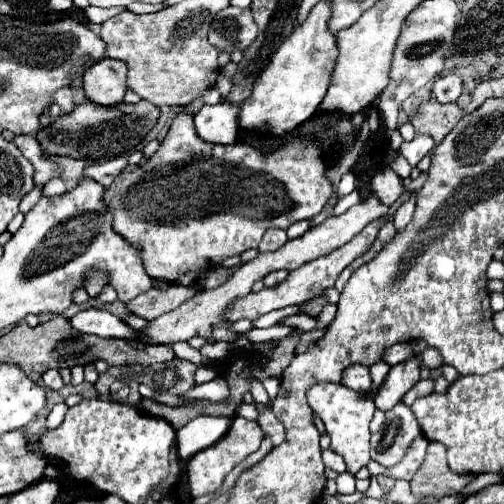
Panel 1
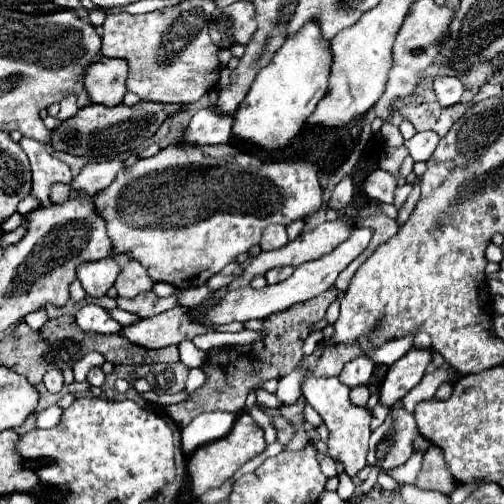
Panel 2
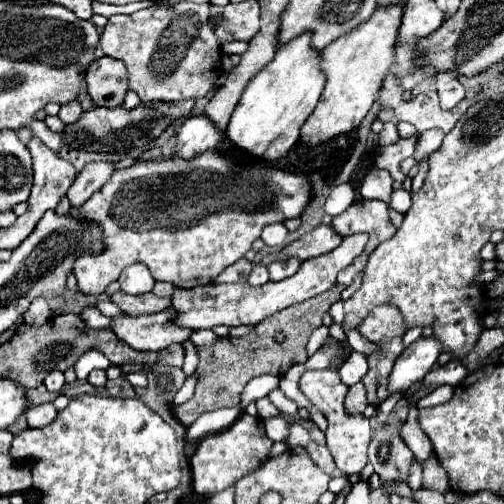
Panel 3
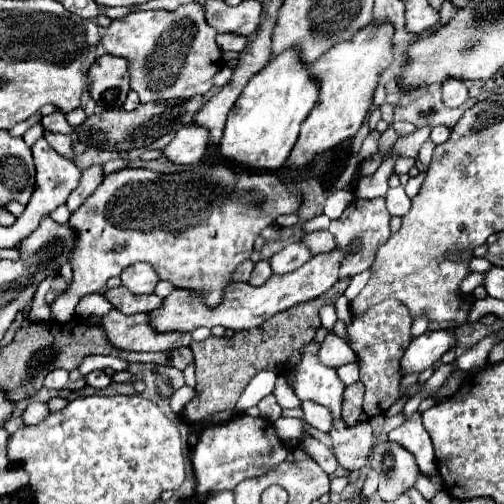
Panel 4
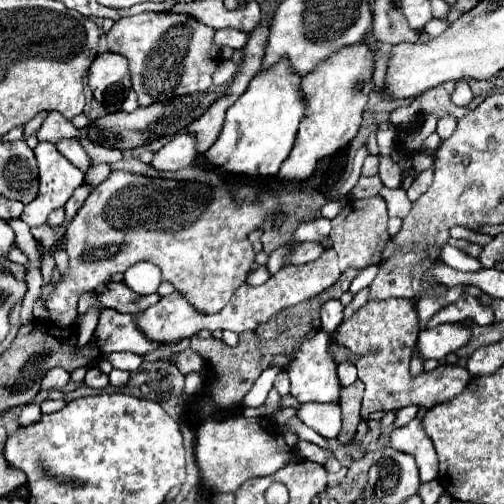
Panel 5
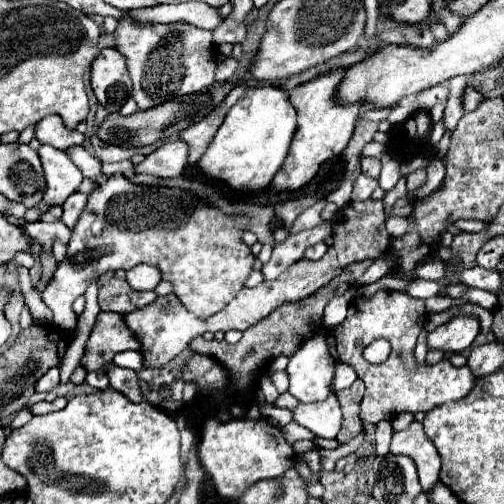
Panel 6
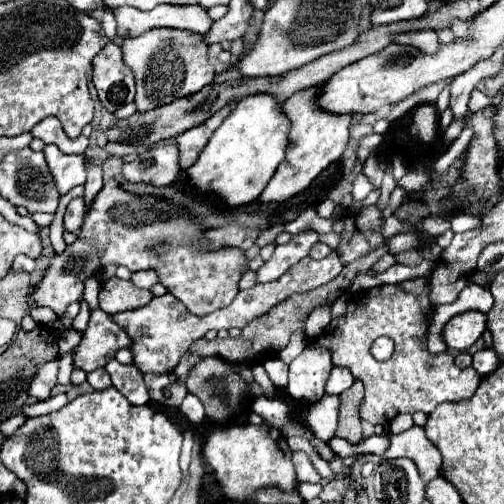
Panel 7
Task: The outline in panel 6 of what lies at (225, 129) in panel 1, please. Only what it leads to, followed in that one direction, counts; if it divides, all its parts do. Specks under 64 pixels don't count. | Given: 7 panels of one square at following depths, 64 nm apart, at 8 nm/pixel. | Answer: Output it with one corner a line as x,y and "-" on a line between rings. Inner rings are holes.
182,138
164,142
158,150
148,154
144,162
136,164
136,170
144,174
162,176
162,178
174,178
186,170
188,152
190,148

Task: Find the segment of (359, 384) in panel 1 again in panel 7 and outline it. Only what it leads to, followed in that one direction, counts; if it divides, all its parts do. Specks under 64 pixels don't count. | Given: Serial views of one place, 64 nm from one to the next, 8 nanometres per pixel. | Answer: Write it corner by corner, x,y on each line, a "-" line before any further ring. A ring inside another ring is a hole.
334,366
332,368
332,374
328,378
328,384
326,384
326,394
342,394
344,390
348,390
354,382
354,376
348,368
340,368
340,366

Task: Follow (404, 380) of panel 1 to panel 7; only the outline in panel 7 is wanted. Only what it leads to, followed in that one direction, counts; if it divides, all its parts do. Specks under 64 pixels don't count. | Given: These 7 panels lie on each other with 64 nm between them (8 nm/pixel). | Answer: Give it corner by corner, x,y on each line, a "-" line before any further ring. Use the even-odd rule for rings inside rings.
470,310
450,318
442,330
442,340
450,350
468,350
484,332
486,314

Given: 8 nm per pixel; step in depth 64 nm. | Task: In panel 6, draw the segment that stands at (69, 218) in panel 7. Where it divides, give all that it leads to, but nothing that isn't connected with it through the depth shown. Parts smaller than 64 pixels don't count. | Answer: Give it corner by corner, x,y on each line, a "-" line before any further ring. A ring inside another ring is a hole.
74,192
66,202
64,202
64,216
62,216
62,222
68,226
68,228
72,228
72,224
76,224
76,220
78,220
78,216
80,216
80,212
84,210
84,204
86,204
86,194
82,194
82,192

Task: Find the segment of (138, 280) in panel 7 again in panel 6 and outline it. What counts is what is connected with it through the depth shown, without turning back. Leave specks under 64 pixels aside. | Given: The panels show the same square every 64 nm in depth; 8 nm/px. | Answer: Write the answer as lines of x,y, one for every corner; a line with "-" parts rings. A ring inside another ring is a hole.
138,264
126,272
126,282
132,284
132,288
138,292
146,292
146,290
154,290
158,286
158,276
160,276
160,272
154,266

